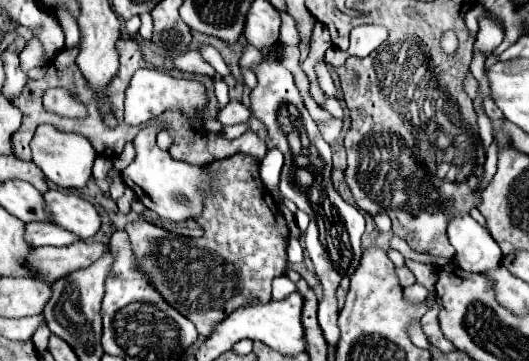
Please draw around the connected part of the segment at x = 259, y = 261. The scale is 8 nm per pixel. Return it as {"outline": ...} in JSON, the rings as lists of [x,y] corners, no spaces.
{"outline":[[[239,152],[227,160],[213,162],[209,168],[215,182],[213,194],[197,219],[205,230],[201,238],[177,236],[147,220],[135,220],[125,226],[141,270],[151,278],[157,292],[195,324],[203,338],[231,310],[271,300],[271,282],[283,276],[287,268],[285,250],[289,236],[281,210],[261,182],[255,158]]]}

